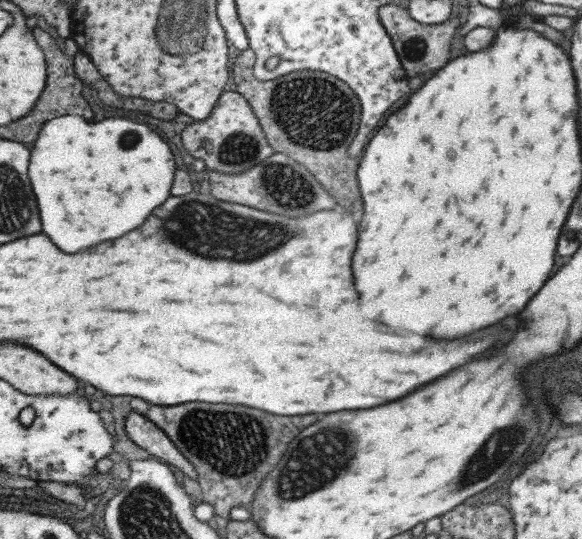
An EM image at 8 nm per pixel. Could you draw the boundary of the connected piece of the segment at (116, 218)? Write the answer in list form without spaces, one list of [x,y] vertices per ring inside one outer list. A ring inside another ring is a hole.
[[[67,115],[56,117],[44,125],[44,133],[40,133],[32,149],[30,177],[40,201],[44,233],[66,253],[78,253],[138,229],[156,207],[172,197],[170,191],[177,171],[172,147],[150,127],[128,119],[104,119],[92,123],[82,116]]]

